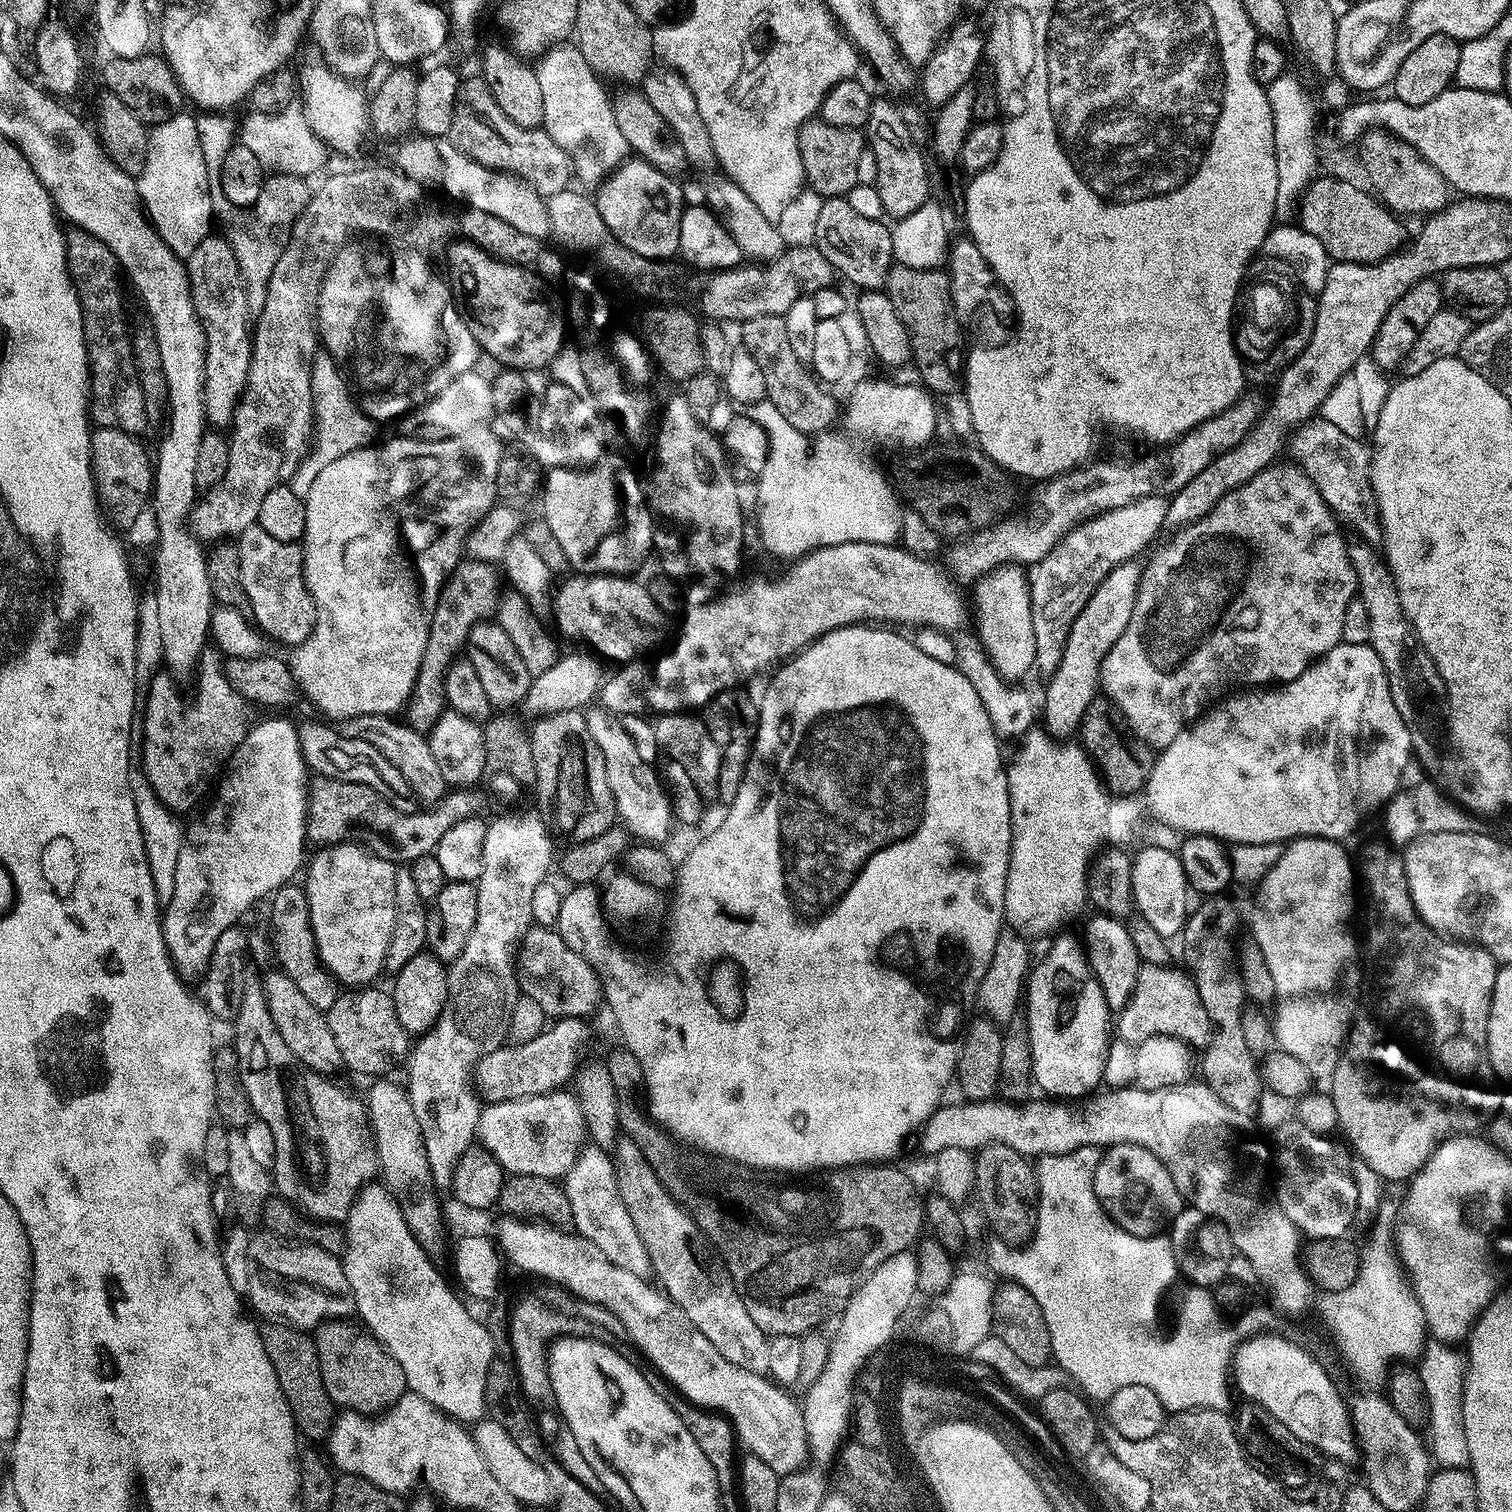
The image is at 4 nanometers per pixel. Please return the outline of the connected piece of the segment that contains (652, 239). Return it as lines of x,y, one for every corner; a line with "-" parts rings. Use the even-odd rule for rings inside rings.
639,158
629,159
620,165
603,184
599,185
594,199
602,222
610,226
614,238
622,246
630,246
634,254
642,254
657,262
668,262
680,250
680,223
686,207
684,192
671,176
654,170

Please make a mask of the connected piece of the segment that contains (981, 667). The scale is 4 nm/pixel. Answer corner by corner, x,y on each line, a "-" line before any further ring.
960,630
956,636
956,660
954,667
974,686
974,691
978,694
978,699
982,701
982,706
986,706
986,714
990,714
990,722
994,726
997,737
1016,736
1023,737
1029,728
1033,727
1038,720
1038,708
1032,705
1032,700
1020,689
1020,686
1009,686
1009,683
1000,677
995,667
990,662
990,658
984,653
984,648
980,644
980,637
971,631

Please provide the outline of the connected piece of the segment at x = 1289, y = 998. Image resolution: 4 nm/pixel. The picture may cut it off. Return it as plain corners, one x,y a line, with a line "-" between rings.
1301,836
1298,840
1284,844
1284,853
1282,858
1262,878
1256,892
1256,905
1252,908
1252,932
1251,939
1258,942
1262,950
1262,958
1266,958
1266,966
1270,966
1270,975
1274,978
1274,990
1276,999
1274,1009
1276,1008
1276,1021
1273,1022
1272,1028
1276,1031
1276,1040
1279,1051
1290,1054
1293,1058
1298,1058
1302,1066
1308,1071
1309,1077
1313,1081
1324,1080
1331,1081
1334,1070
1340,1061
1340,1053
1344,1051
1344,1041
1348,1038
1348,1029
1350,1027
1350,1017
1354,1012
1354,1005
1362,992
1362,980
1356,975
1361,975
1362,952
1356,949
1356,936
1352,933
1352,915
1356,912
1356,884
1358,888
1358,876
1352,873
1352,860
1348,857
1348,852
1344,849
1343,843
1335,840
1323,840
1321,836

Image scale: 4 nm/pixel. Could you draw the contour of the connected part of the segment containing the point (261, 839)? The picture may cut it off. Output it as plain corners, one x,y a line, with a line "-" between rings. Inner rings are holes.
264,720
261,724
253,723
242,738
242,742
234,750
232,757
228,760
220,780
220,789
217,790
217,800
205,810
204,816
200,816
191,825
187,825
182,842
182,850
178,850
178,870
174,870
174,894
168,904
162,908
162,923
164,925
164,941
168,956
172,960
172,967
175,968
177,975
185,982
199,981
208,970
210,954
214,954
214,942
218,942
218,934
222,930
233,927
240,919
251,910
252,904
267,897
269,894
281,888
282,885
295,881
296,871
301,871
305,863
304,848
306,849
306,833
304,831
304,821
306,819
306,765
304,756
300,753
300,735
297,725
291,724
288,720

